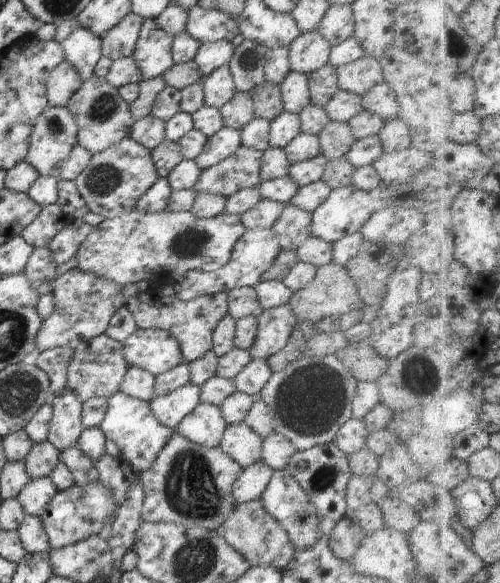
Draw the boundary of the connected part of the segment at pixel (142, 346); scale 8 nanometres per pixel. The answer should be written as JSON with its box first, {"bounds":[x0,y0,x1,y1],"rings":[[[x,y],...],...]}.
{"bounds":[122,328,185,377],"rings":[[[138,328],[122,343],[128,367],[140,367],[156,377],[185,363],[177,339],[158,328]]]}

